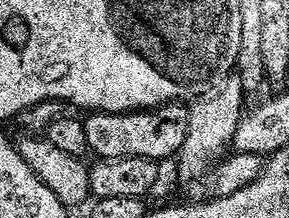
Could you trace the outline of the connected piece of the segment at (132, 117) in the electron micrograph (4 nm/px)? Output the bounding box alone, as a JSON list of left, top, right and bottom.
[83,102,191,162]

